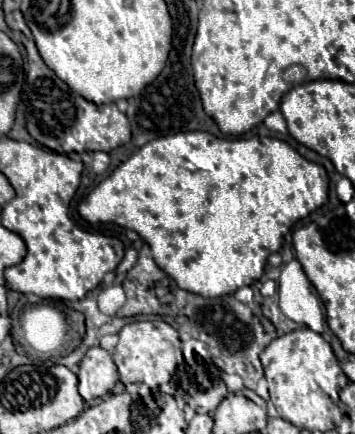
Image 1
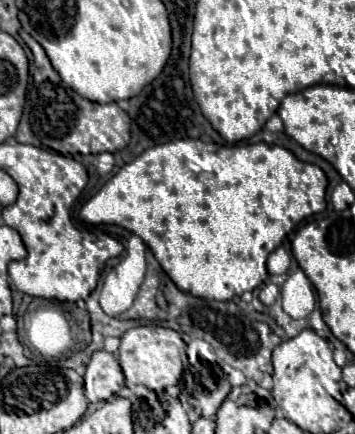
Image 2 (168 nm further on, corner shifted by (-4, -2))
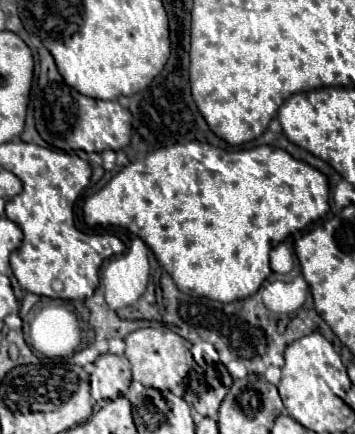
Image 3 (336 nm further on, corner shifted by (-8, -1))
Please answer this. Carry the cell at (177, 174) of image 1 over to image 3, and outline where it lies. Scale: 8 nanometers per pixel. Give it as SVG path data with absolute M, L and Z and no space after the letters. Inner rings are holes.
M192 141L156 149L144 159L126 165L100 191L86 199L84 221L88 225L126 227L152 249L158 263L172 275L180 291L220 303L232 303L254 295L262 281L272 273L268 255L274 245L328 213L328 195L326 175L296 161L282 149L264 145L228 153L212 149L208 143Z

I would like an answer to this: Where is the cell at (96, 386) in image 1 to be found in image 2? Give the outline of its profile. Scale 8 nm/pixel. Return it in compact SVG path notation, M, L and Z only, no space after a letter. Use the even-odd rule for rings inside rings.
M104 350L94 352L84 374L86 398L90 402L102 402L118 394L122 386L124 386L124 378L118 358Z

